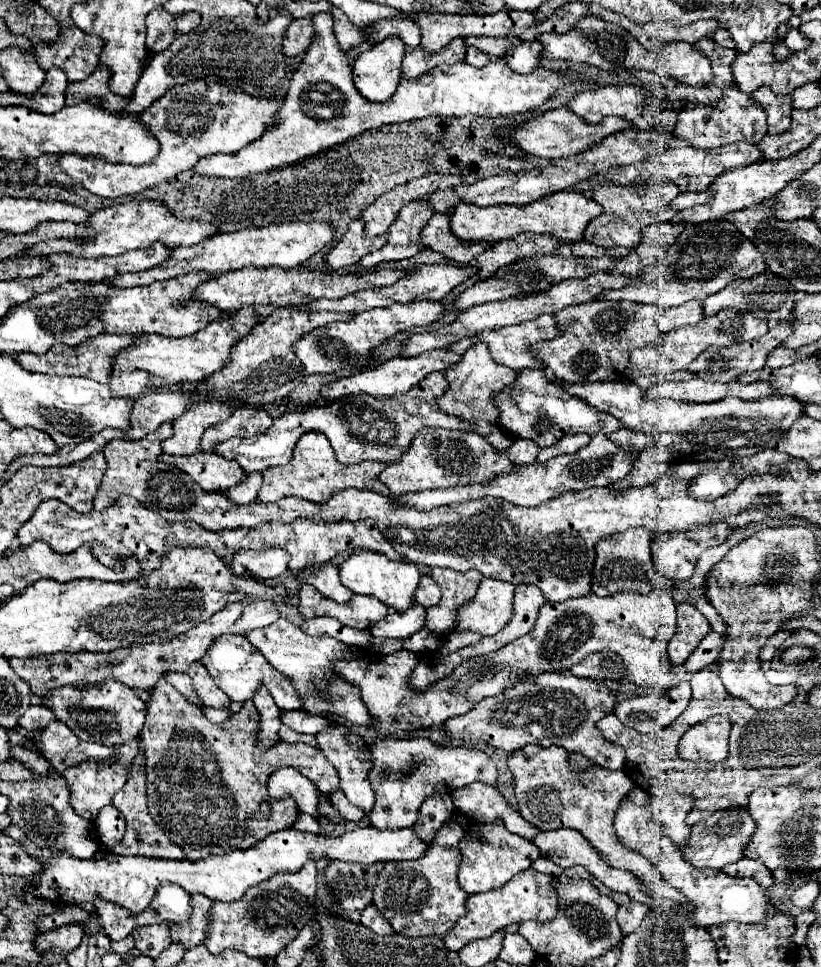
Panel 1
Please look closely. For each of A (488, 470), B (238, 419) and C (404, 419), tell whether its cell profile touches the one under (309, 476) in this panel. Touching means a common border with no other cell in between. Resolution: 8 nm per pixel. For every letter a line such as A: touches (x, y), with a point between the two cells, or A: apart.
A: touches (382, 481)
B: apart
C: touches (331, 447)

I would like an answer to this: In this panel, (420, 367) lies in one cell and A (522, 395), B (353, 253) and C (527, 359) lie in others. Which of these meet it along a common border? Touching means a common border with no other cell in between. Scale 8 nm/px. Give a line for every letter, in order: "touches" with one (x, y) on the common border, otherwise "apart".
A: apart
B: apart
C: touches (451, 352)

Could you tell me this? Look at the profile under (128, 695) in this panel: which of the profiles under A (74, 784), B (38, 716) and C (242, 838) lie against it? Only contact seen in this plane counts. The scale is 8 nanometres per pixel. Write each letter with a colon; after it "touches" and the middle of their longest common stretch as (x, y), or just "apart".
A: touches (130, 742)
B: touches (49, 707)
C: touches (144, 720)

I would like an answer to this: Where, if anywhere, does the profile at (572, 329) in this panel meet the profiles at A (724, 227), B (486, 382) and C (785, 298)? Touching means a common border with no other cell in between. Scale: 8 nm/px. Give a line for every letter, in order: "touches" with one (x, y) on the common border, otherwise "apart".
A: touches (650, 303)
B: apart
C: touches (703, 309)

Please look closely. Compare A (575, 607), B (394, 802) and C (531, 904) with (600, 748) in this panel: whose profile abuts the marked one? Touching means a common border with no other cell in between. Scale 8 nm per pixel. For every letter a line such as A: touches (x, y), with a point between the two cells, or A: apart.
A: touches (506, 689)
B: touches (472, 745)
C: apart

